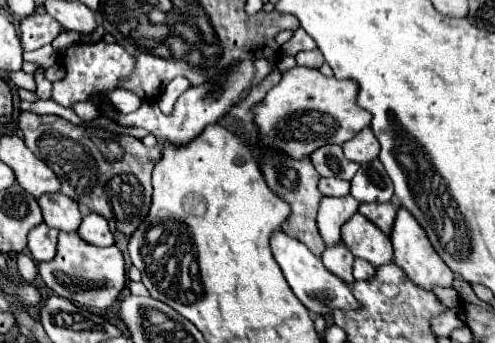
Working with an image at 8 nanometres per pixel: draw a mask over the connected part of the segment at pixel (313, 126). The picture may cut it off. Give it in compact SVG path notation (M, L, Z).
M299 65L295 71L283 73L281 81L263 99L263 105L259 103L255 109L255 121L263 131L263 143L301 159L327 143L341 145L353 139L361 129L371 125L371 115L357 105L359 85L355 83L357 81L325 77L317 69L305 69Z

